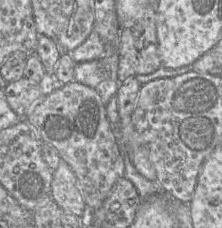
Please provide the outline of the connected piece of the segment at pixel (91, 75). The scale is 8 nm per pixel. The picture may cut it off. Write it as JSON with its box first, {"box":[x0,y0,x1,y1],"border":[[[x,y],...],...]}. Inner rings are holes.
{"box":[74,54,118,106],"border":[[[103,54],[99,59],[75,64],[74,80],[95,89],[106,106],[117,95],[118,54]]]}

